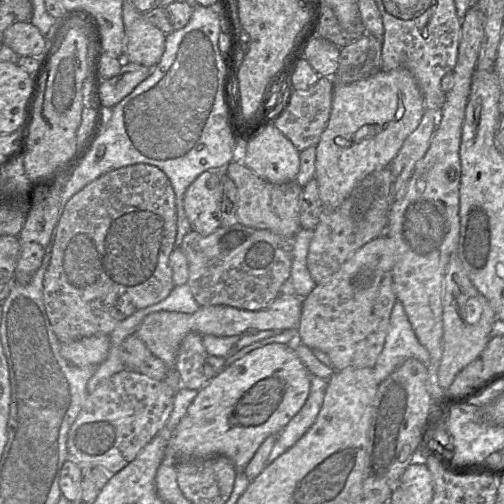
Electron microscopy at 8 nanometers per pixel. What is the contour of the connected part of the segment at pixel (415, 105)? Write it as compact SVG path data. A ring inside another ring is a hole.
M405 68L379 69L356 82L334 85L330 117L316 145L314 178L323 207L337 208L363 178L389 167L404 140L419 125L425 110L421 89Z

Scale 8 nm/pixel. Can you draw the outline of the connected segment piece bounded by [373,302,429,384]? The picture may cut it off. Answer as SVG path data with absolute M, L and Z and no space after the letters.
M397 302L391 312L383 350L373 368L377 383L384 381L408 358L415 358L426 367L429 365L428 351L418 341L403 304Z

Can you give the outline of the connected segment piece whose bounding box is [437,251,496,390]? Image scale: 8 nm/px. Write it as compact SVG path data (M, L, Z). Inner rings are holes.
M457 251L451 255L446 268L442 306L444 332L437 374L439 385L447 390L455 376L483 352L496 321L494 310L469 279Z

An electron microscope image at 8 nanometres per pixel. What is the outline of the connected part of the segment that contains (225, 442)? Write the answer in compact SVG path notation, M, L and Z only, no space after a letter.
M270 343L251 350L240 359L226 365L198 390L172 433L165 456L177 462L223 455L234 464L236 473L244 472L262 442L269 436L276 436L303 406L310 391L311 377L297 354L287 344Z

